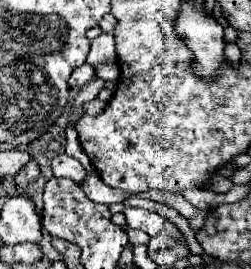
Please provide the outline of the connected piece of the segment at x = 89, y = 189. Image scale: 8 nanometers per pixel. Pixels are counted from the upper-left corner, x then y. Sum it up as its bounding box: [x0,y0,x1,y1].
[80,170,130,204]

